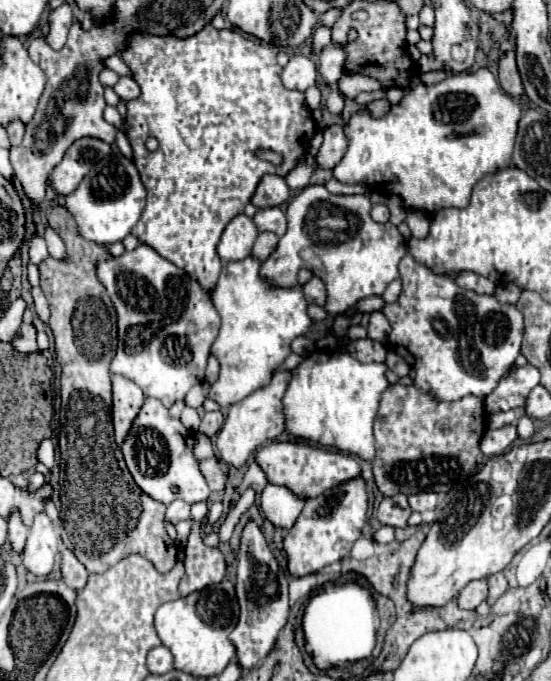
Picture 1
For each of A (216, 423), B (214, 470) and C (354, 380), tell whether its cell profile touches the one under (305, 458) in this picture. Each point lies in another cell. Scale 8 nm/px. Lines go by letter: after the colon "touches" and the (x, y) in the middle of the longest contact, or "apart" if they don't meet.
A: apart
B: apart
C: touches (346, 452)

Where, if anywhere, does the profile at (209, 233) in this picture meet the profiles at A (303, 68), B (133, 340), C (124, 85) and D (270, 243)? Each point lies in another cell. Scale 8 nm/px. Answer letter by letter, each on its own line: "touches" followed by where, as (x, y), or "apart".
A: touches (286, 87)
B: touches (177, 266)
C: touches (139, 89)
D: apart

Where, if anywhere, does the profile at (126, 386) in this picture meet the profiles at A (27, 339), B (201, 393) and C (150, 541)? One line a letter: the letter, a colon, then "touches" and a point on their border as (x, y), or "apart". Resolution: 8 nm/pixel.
A: apart
B: apart
C: touches (110, 414)

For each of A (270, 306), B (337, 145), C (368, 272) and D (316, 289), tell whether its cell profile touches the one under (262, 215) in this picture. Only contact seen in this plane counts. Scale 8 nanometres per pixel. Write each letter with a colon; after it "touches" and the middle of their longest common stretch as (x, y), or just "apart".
A: apart
B: apart
C: touches (286, 222)
D: apart

